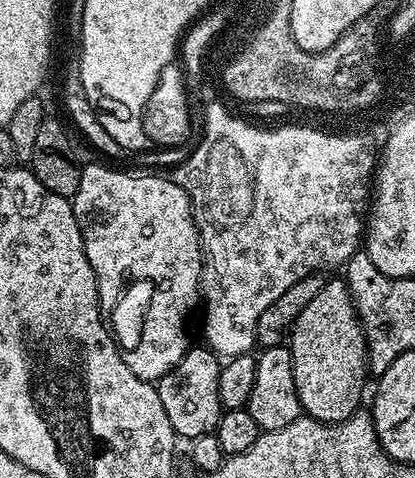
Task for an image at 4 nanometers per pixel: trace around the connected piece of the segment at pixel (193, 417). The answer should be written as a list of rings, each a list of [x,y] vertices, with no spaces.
[[[192,345],[182,360],[164,378],[159,379],[157,389],[161,396],[161,404],[165,407],[165,416],[169,416],[169,424],[173,424],[180,439],[190,440],[197,436],[214,434],[219,418],[224,412],[219,387],[220,365],[219,355],[206,345]]]

